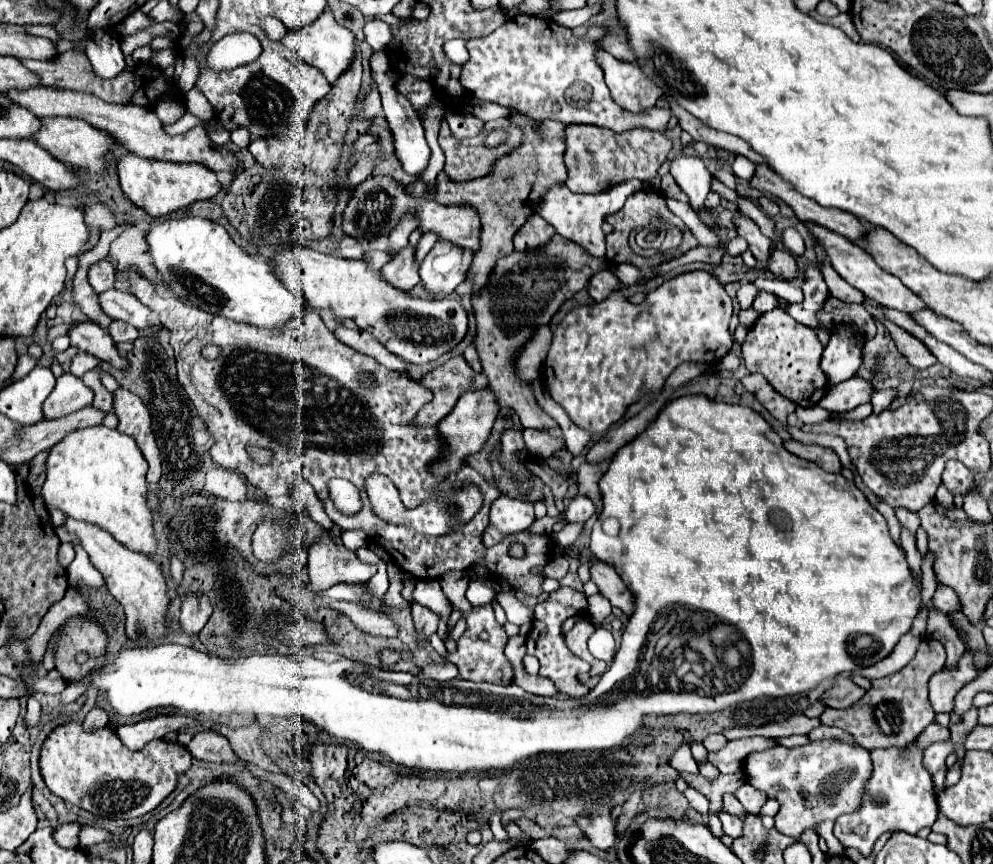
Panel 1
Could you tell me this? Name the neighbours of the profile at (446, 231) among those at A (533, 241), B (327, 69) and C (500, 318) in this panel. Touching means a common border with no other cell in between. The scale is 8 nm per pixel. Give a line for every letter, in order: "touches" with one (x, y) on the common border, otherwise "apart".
A: apart
B: apart
C: apart

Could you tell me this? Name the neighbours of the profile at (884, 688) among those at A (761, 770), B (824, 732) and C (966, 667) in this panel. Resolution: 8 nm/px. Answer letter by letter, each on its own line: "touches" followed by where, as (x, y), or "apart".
A: touches (862, 747)
B: touches (841, 729)
C: touches (928, 689)

